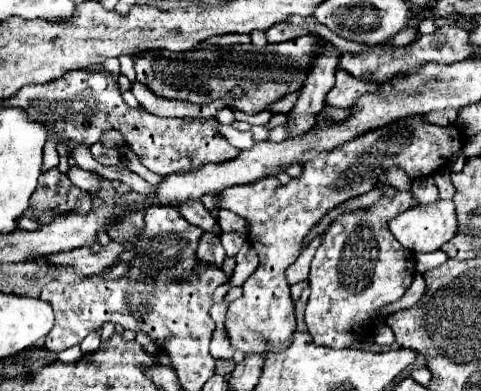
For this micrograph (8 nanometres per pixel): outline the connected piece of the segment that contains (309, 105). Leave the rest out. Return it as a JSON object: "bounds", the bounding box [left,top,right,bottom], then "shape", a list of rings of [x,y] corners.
{"bounds":[287,41,339,135],"shape":[[[321,41],[321,53],[315,59],[315,67],[307,73],[307,81],[301,89],[299,101],[287,115],[287,125],[289,125],[289,135],[303,135],[303,131],[309,131],[317,123],[317,115],[325,107],[325,95],[335,83],[335,69],[339,65],[339,51],[327,43]]]}

